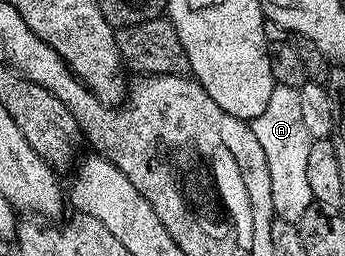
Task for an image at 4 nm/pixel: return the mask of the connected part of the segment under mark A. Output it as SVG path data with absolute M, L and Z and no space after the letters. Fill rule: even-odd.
M277 84L273 88L273 96L269 96L269 104L265 104L265 112L250 119L249 125L253 136L257 136L257 144L261 144L265 152L275 218L284 218L298 224L301 216L305 216L305 208L313 205L309 176L305 176L305 164L309 161L309 148L313 140L301 117L301 96L298 89Z

